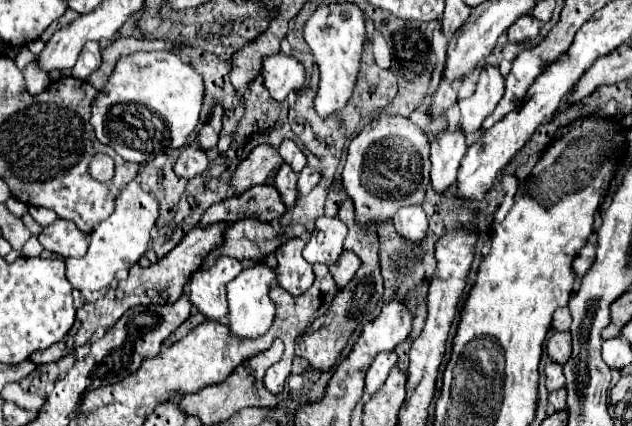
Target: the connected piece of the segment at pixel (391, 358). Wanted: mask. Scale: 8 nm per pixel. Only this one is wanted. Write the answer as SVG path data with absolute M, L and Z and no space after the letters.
M394 350L378 354L366 372L366 392L374 394L382 386L382 382L388 378L388 374L396 366L396 362L398 362L398 354Z

